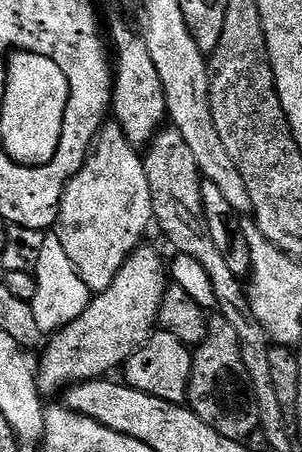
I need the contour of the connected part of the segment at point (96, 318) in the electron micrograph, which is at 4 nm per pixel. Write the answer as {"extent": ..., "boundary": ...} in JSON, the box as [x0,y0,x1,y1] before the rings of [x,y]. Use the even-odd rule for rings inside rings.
{"extent":[36,244,168,395],"boundary":[[[143,244],[128,256],[124,268],[112,280],[107,290],[95,293],[89,308],[77,320],[62,330],[49,335],[45,343],[46,351],[42,354],[42,363],[37,363],[36,377],[38,393],[61,395],[63,391],[76,382],[92,382],[96,378],[106,378],[109,370],[125,367],[127,360],[150,339],[158,326],[158,313],[162,307],[162,298],[166,295],[168,285],[168,262],[158,255],[158,250],[149,244]]]}

